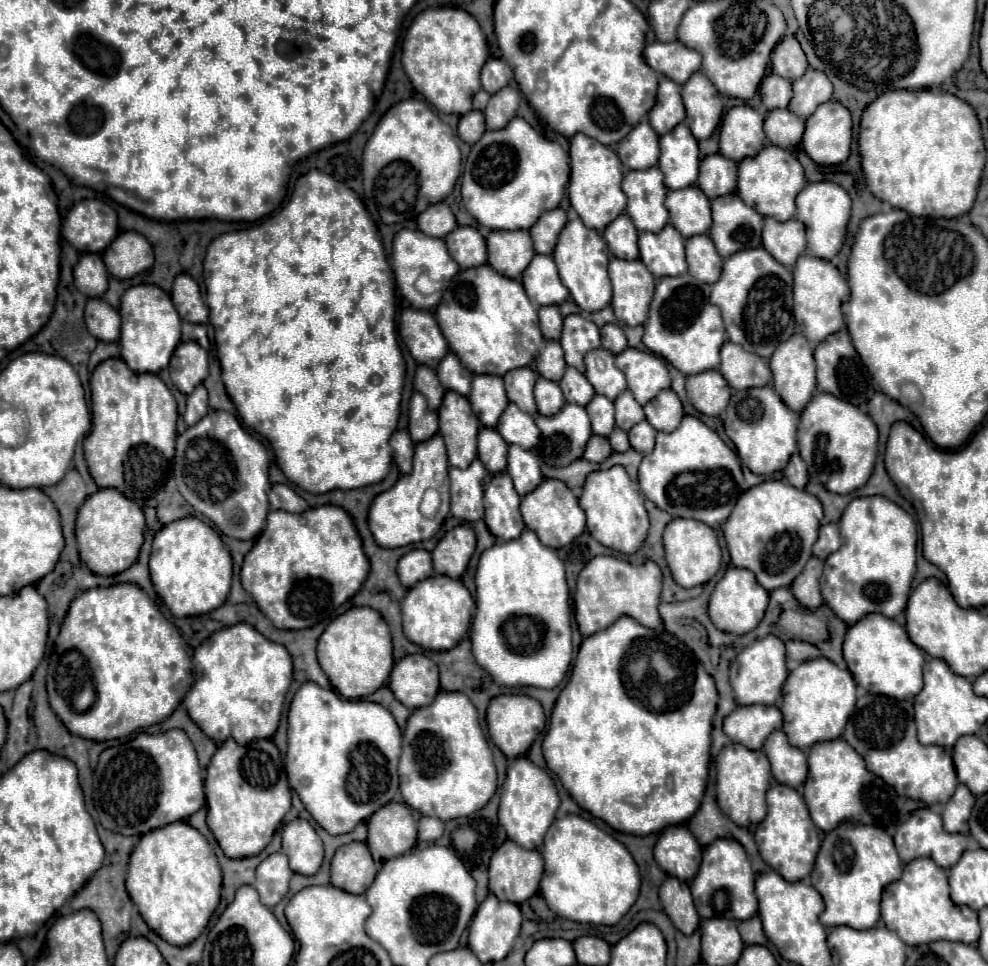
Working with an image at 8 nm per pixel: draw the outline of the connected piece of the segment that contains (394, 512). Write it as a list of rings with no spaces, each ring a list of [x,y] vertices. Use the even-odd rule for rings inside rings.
[[[436,433],[436,437],[430,437],[428,441],[416,443],[414,447],[414,461],[412,461],[412,473],[400,475],[400,479],[384,493],[376,495],[368,509],[368,527],[374,535],[376,545],[380,547],[404,547],[410,543],[426,541],[430,539],[442,525],[444,517],[448,515],[448,457],[444,449],[444,439]],[[426,489],[438,489],[442,495],[442,507],[434,519],[424,519],[418,511],[418,503]]]

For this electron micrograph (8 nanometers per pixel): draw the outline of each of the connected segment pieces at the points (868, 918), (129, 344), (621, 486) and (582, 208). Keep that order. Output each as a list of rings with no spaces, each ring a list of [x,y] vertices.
[[[840,823],[832,833],[826,833],[816,865],[812,869],[812,887],[822,895],[826,909],[820,923],[826,927],[852,925],[854,929],[870,929],[880,921],[880,895],[884,887],[896,881],[902,873],[902,861],[894,849],[892,837],[876,825]]]
[[[158,285],[130,287],[120,301],[122,335],[120,351],[126,365],[136,373],[158,373],[168,367],[168,361],[180,343],[180,315],[176,313],[172,299]]]
[[[614,465],[612,469],[590,473],[582,487],[580,507],[586,513],[588,533],[604,547],[614,549],[618,553],[626,553],[626,555],[632,555],[644,547],[644,541],[650,529],[650,521],[644,509],[644,499],[636,491],[624,467]]]
[[[576,133],[570,139],[570,181],[568,181],[568,199],[570,205],[574,207],[574,211],[578,213],[578,217],[584,221],[584,225],[588,225],[590,229],[604,229],[610,221],[614,221],[626,207],[626,197],[624,191],[620,189],[622,183],[622,163],[616,157],[616,151],[598,143],[596,139],[590,139],[584,133]]]

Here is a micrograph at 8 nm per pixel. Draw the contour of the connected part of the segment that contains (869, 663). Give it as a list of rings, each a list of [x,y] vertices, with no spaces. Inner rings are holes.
[[[866,613],[856,625],[848,627],[842,651],[854,681],[870,693],[910,699],[922,689],[924,653],[910,641],[906,629],[894,619],[888,619],[880,613]]]

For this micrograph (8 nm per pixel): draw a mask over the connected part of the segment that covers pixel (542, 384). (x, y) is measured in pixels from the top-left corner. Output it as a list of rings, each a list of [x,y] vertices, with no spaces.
[[[544,377],[536,379],[534,397],[536,397],[538,413],[542,415],[558,413],[564,405],[564,395],[560,393],[560,385],[556,381],[544,381]]]

